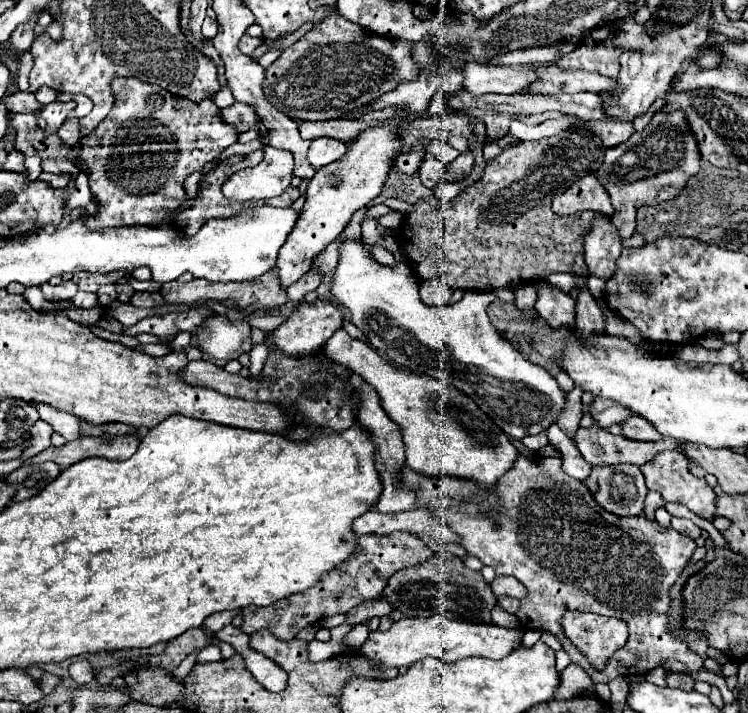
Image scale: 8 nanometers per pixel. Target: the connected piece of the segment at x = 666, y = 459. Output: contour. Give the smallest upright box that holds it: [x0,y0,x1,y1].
[641,450,715,520]

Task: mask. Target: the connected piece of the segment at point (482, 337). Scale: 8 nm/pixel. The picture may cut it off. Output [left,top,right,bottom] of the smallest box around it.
[333,238,565,440]

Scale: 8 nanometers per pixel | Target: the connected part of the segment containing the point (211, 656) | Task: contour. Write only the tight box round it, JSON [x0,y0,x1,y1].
[197,644,221,662]

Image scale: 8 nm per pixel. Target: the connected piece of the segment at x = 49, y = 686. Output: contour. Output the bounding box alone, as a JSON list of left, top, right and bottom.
[39,672,61,694]

